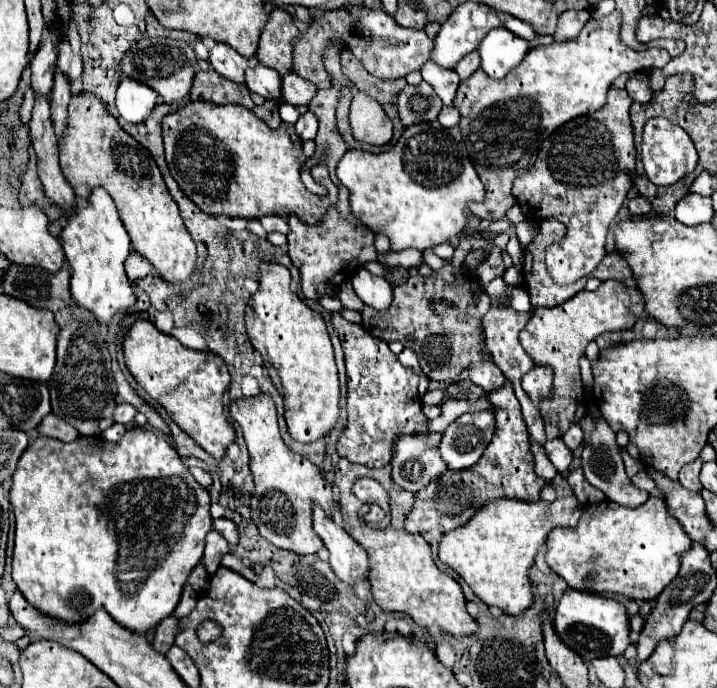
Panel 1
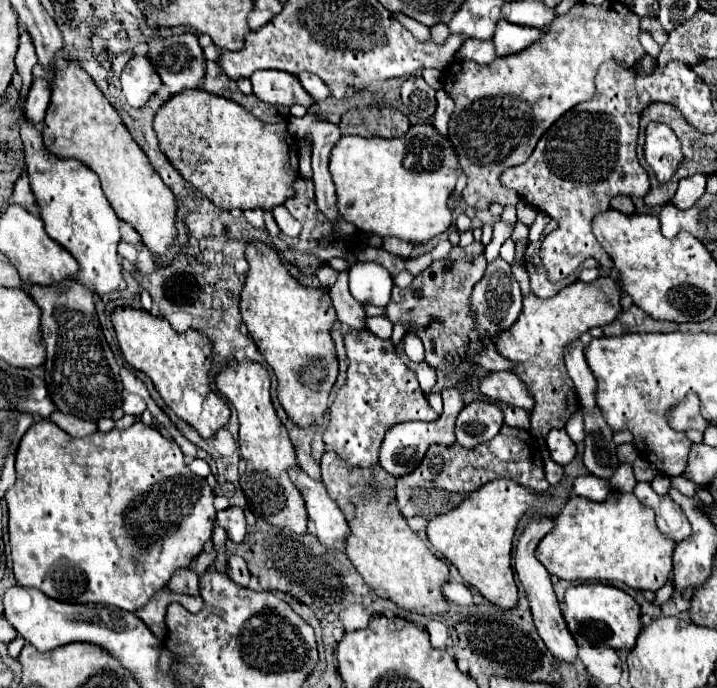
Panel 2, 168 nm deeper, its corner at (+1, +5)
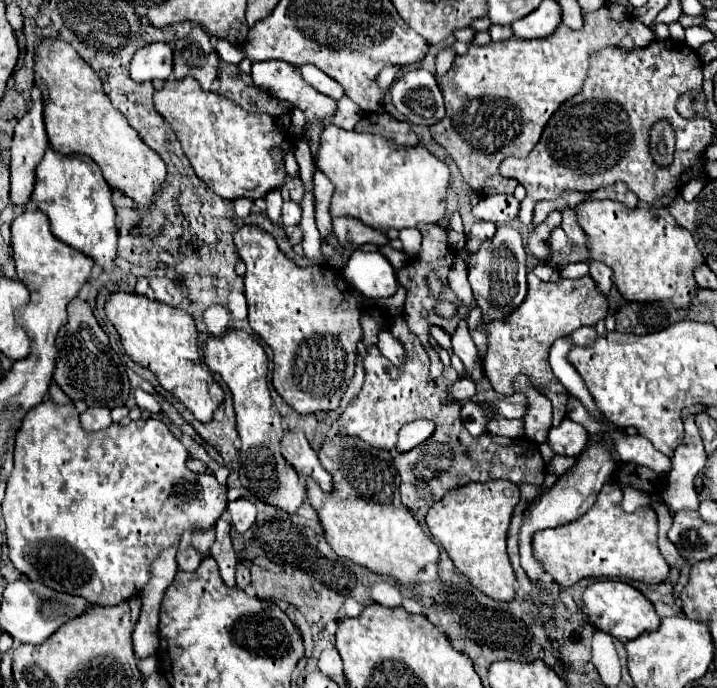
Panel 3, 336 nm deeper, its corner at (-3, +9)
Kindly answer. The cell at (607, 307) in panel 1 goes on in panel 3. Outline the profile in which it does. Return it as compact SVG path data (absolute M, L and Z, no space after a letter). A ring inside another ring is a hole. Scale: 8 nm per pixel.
M528 274L528 294L524 304L516 308L516 312L508 314L502 322L494 322L486 326L488 336L488 350L482 358L482 366L486 378L490 380L492 388L502 394L514 394L512 380L520 374L532 380L532 386L544 394L554 406L554 426L558 426L566 418L566 388L556 380L552 368L548 364L548 350L556 338L570 336L580 326L594 326L598 320L606 318L608 302L602 296L590 276L578 280L558 280L558 282L542 282L536 274Z

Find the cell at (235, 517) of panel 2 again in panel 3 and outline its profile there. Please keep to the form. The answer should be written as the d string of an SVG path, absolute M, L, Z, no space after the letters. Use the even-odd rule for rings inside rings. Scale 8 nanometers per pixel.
M234 500L234 502L228 502L228 508L226 508L228 516L230 516L230 522L232 526L238 530L238 532L246 532L252 524L254 524L254 518L256 518L256 508L250 500Z

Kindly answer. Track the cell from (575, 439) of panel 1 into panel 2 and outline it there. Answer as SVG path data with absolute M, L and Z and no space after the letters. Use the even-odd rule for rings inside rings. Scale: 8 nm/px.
M574 412L570 416L570 420L566 422L566 432L574 442L582 442L584 440L584 422L582 422L582 412Z

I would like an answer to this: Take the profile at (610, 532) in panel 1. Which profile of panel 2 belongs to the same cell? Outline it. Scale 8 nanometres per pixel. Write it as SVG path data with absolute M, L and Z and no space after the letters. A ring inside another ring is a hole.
M614 490L602 502L572 496L556 516L554 530L540 540L536 558L562 580L616 580L636 590L656 592L670 580L674 546L676 542L658 530L652 508L642 506L634 494Z

